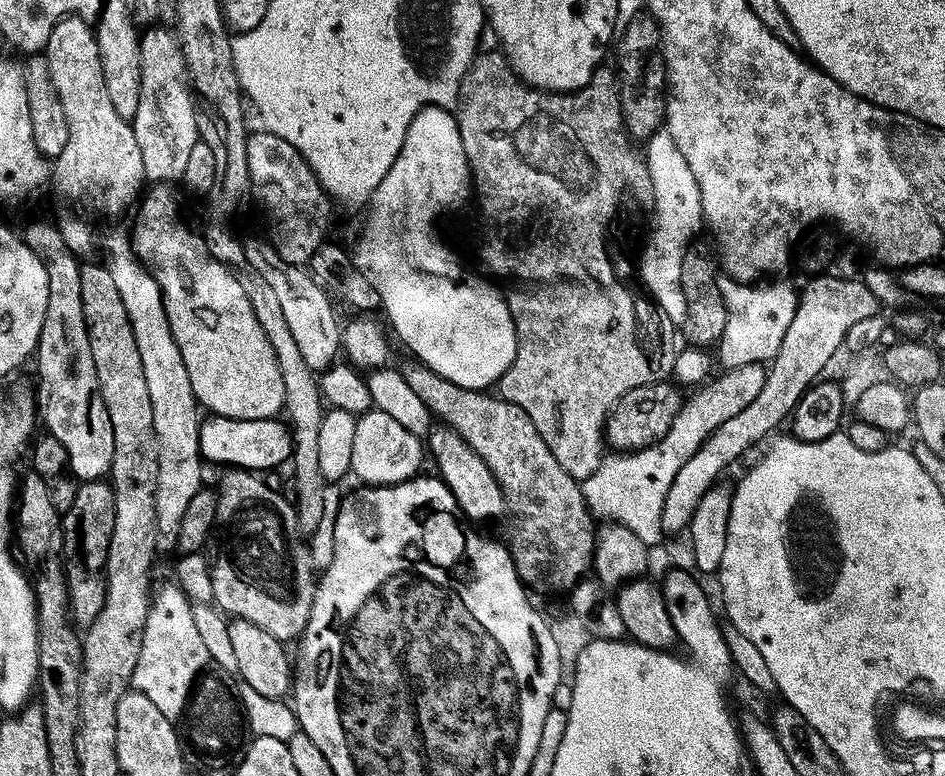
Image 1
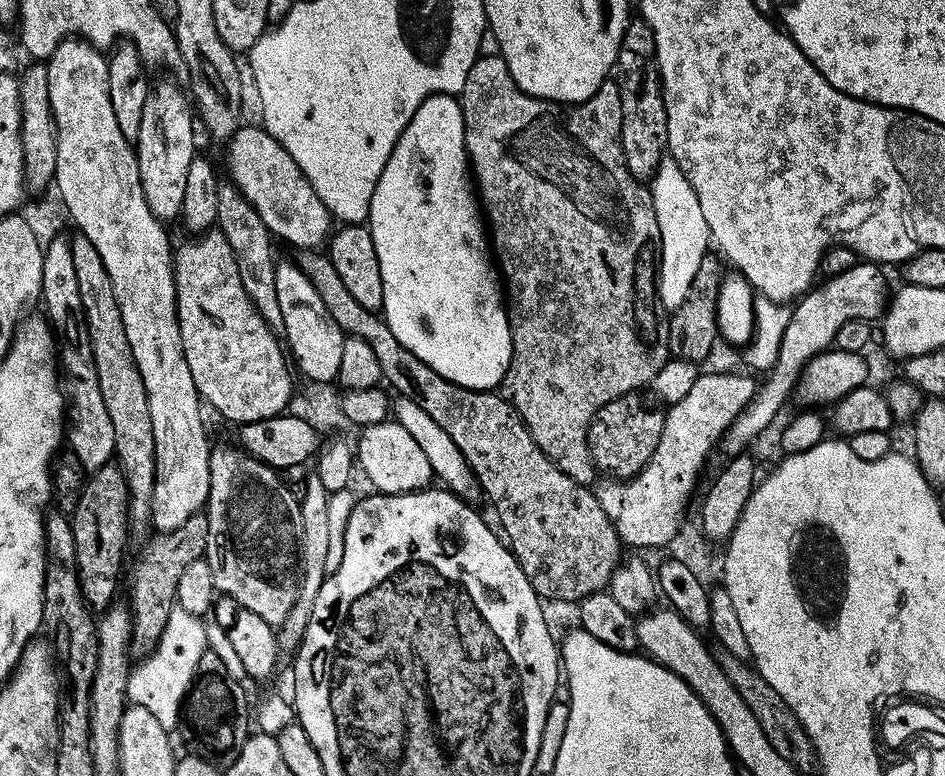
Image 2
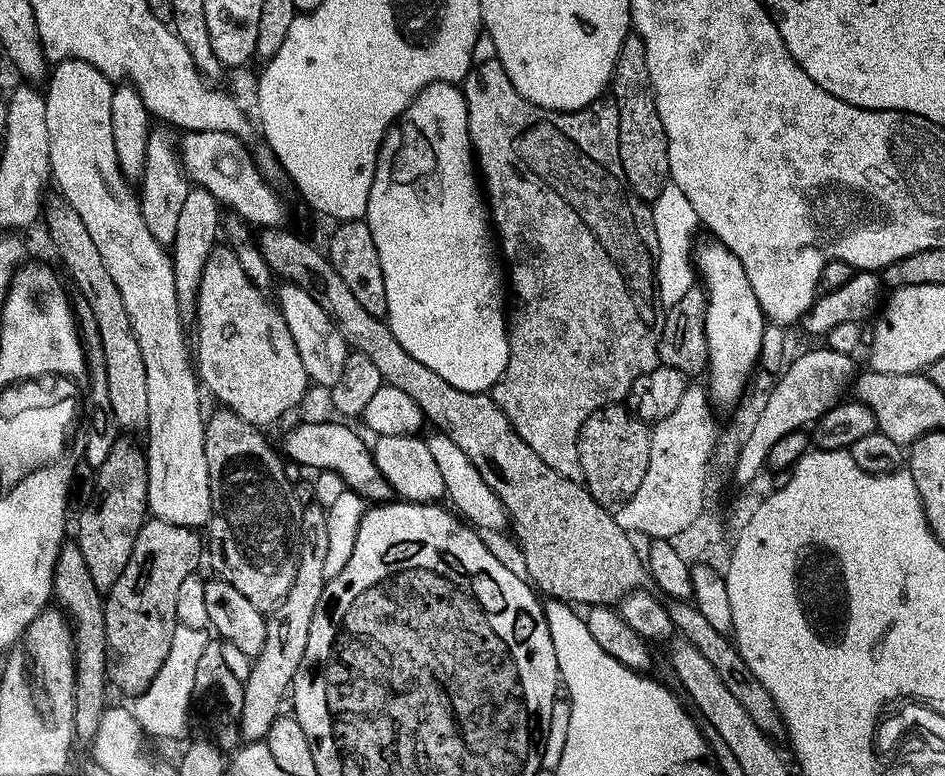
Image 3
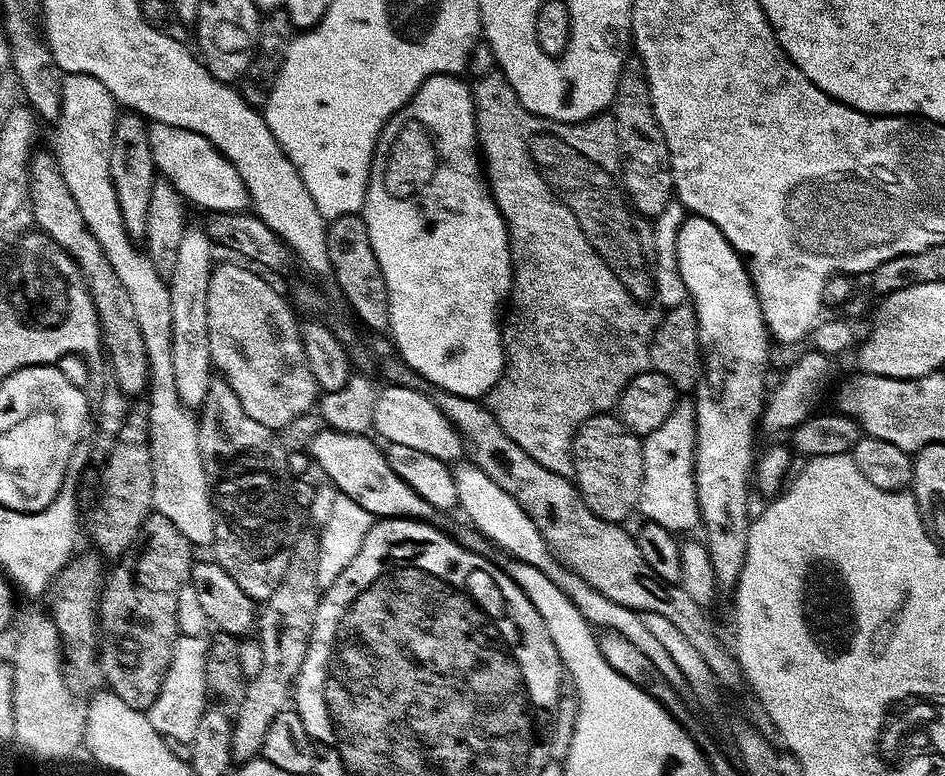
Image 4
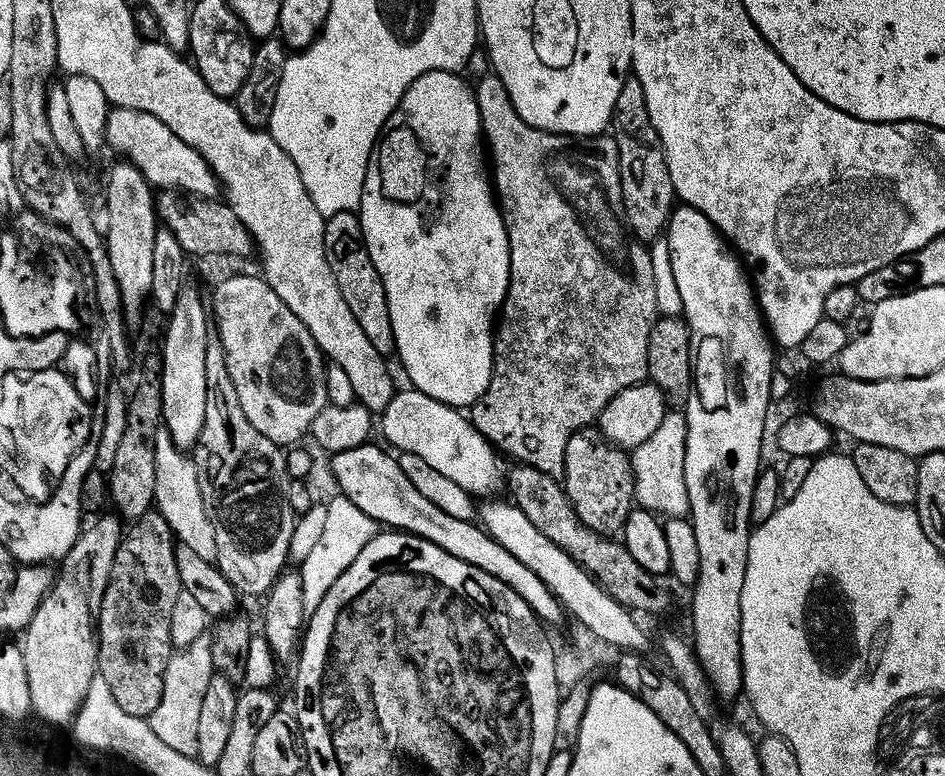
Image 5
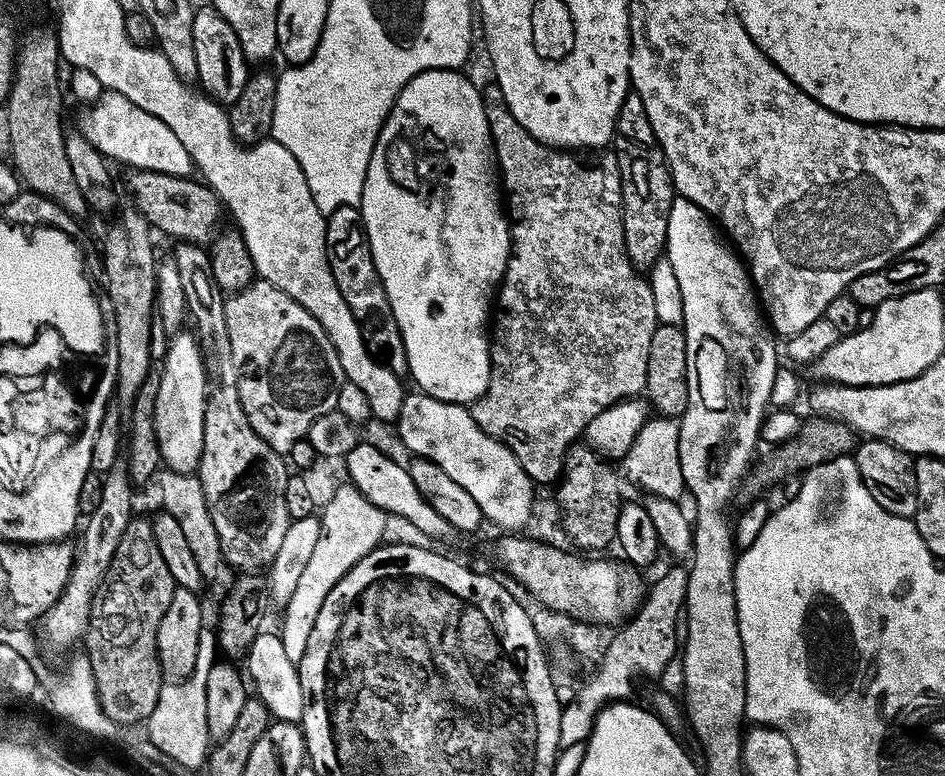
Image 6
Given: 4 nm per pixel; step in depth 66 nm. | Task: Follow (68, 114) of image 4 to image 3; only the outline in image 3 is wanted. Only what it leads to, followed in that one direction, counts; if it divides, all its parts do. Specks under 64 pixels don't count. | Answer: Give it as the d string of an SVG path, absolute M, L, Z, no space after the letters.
M61 60L51 69L47 84L48 90L43 93L43 98L50 144L51 179L54 184L56 180L57 186L60 187L60 192L64 195L61 196L63 203L72 207L78 218L82 218L98 254L102 254L106 271L110 278L114 278L118 294L122 294L126 318L130 318L130 330L134 330L134 338L138 338L138 350L142 350L142 362L146 365L148 511L157 520L174 522L174 526L203 529L212 517L212 508L210 474L207 473L206 451L203 445L206 416L205 413L200 413L201 389L190 361L189 347L187 350L184 346L184 324L178 310L169 249L160 245L147 230L140 213L139 199L133 191L131 194L128 190L129 181L124 179L118 166L118 154L114 152L114 129L110 126L113 81L103 76L94 66L90 66L90 62Z

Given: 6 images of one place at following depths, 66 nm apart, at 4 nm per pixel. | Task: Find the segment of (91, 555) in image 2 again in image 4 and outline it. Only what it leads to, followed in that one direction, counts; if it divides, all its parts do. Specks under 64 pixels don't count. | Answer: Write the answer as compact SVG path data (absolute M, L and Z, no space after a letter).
M136 403L129 407L122 430L118 430L118 438L114 438L114 446L102 462L100 497L90 510L92 521L88 524L88 532L97 548L93 549L101 557L109 556L112 562L119 560L141 539L146 518L154 511L154 466L150 458L148 405Z

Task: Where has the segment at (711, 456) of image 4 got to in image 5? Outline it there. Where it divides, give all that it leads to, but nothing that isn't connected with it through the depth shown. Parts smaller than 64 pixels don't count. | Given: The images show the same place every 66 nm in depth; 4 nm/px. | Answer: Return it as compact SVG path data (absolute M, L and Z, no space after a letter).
M686 203L673 207L668 218L666 239L670 262L674 266L674 282L678 282L678 294L682 294L682 316L694 341L694 391L682 408L686 418L686 494L700 563L700 572L690 588L692 632L696 635L694 647L717 697L739 697L744 687L744 667L740 664L740 599L748 561L752 495L762 471L760 439L764 436L764 423L768 420L768 402L773 399L773 345L760 305L756 302L753 285L741 261L730 251L724 237L712 225L710 218L706 218L706 214Z

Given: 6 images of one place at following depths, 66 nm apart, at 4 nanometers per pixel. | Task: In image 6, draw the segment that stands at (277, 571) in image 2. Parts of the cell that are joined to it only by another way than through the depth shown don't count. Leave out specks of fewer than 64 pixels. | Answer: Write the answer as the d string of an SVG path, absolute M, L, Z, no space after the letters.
M179 241L172 250L178 266L181 285L187 304L187 311L196 320L194 331L201 342L205 355L205 369L210 375L207 408L204 411L203 450L200 455L196 475L202 486L203 497L206 498L207 509L210 510L214 530L218 531L218 542L222 546L224 560L233 569L244 574L259 573L259 568L271 569L275 555L285 541L286 532L292 519L286 505L287 480L290 469L287 468L285 457L270 447L261 436L250 426L245 411L242 410L239 388L239 369L233 356L230 343L229 328L226 326L225 308L222 294L211 276L212 259L209 251L203 246L188 241Z

